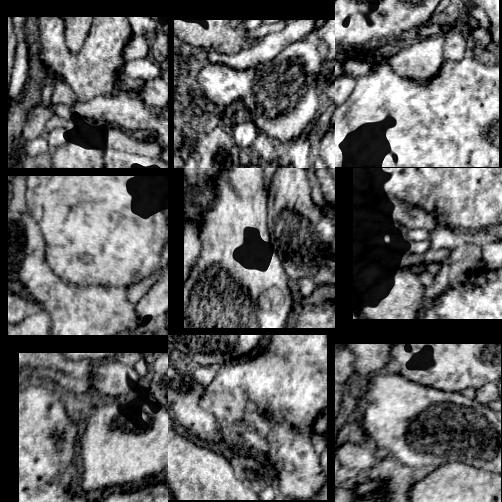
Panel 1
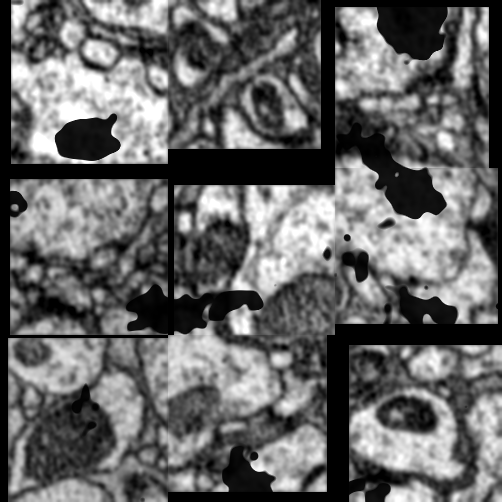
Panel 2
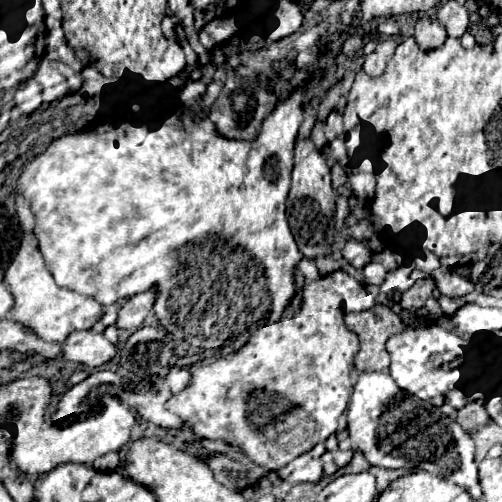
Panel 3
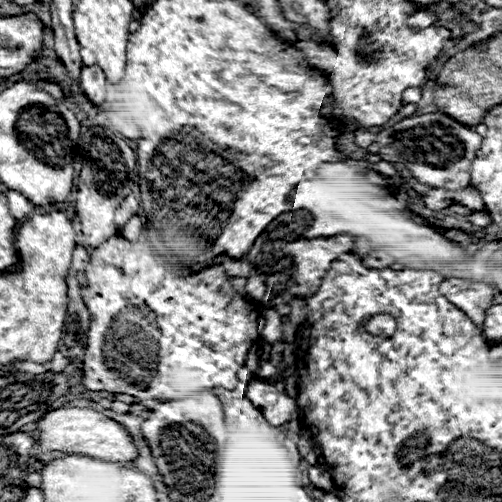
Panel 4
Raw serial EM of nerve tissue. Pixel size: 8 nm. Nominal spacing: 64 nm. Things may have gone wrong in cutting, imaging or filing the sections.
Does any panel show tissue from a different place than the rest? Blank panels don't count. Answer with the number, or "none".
none

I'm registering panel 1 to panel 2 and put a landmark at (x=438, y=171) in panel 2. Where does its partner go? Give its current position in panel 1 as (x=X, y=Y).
(x=57, y=183)

